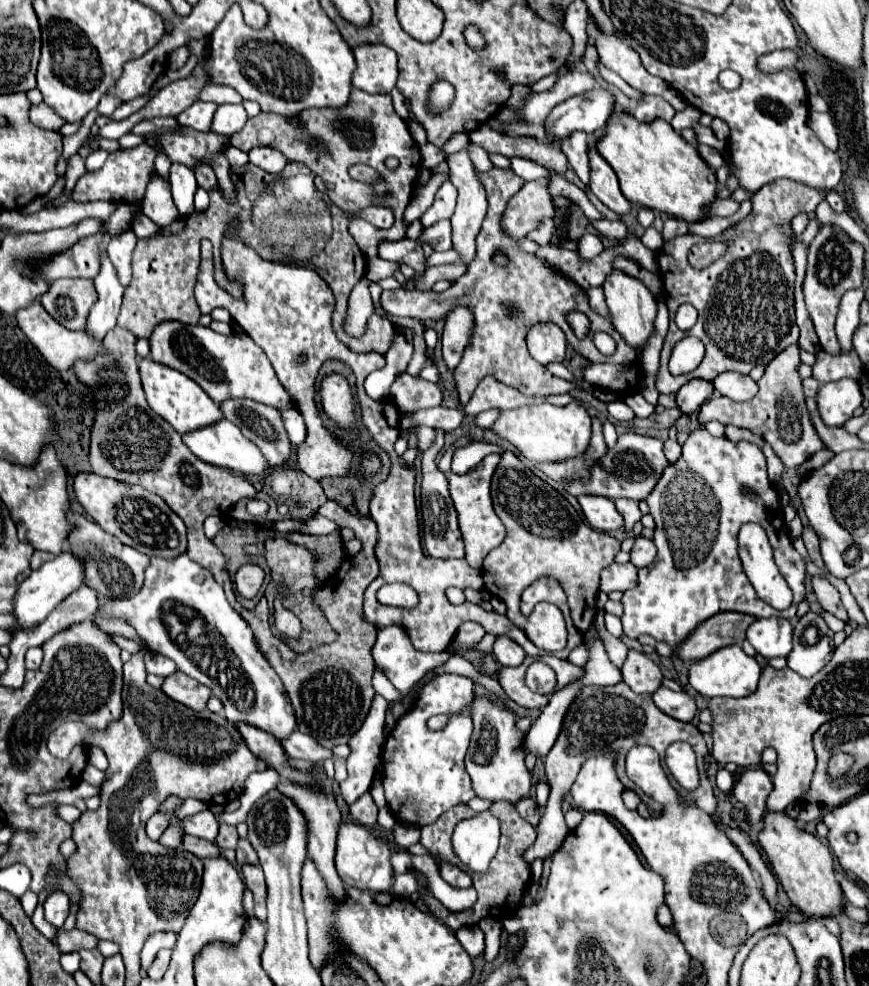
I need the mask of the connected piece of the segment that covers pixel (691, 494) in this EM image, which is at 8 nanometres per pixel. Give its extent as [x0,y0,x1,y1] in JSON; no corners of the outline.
[624,427,806,647]

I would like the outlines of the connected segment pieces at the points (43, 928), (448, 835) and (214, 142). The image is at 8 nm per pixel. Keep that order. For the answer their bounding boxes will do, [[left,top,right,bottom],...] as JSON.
[[32,905,58,941],[420,805,474,865],[156,127,228,169]]

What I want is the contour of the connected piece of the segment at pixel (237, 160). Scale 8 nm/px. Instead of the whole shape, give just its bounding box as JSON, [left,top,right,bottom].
[224,145,249,167]

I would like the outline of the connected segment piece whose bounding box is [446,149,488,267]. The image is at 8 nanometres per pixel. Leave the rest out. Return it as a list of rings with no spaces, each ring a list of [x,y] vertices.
[[[466,149],[446,157],[446,163],[450,167],[450,179],[452,179],[452,185],[458,189],[458,203],[456,203],[456,211],[452,215],[452,249],[460,255],[460,261],[468,267],[472,263],[472,259],[476,257],[476,235],[480,233],[480,225],[486,217],[486,207],[488,207],[488,201],[486,201],[486,191],[484,187],[480,185],[476,173],[474,173],[474,165],[466,153]]]

